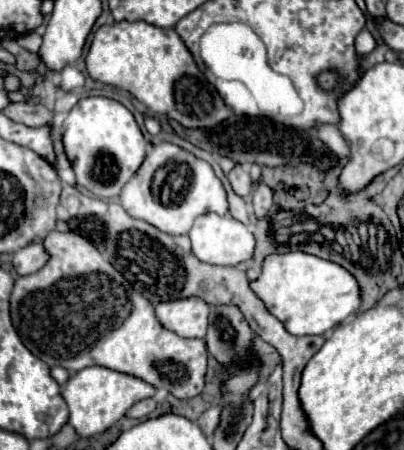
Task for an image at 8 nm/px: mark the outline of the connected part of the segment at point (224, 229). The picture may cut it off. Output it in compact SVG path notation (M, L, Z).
M202 214L196 218L192 230L188 232L192 240L192 252L206 264L220 264L220 266L238 266L252 258L254 252L254 236L240 220L232 216L218 216L218 214Z

